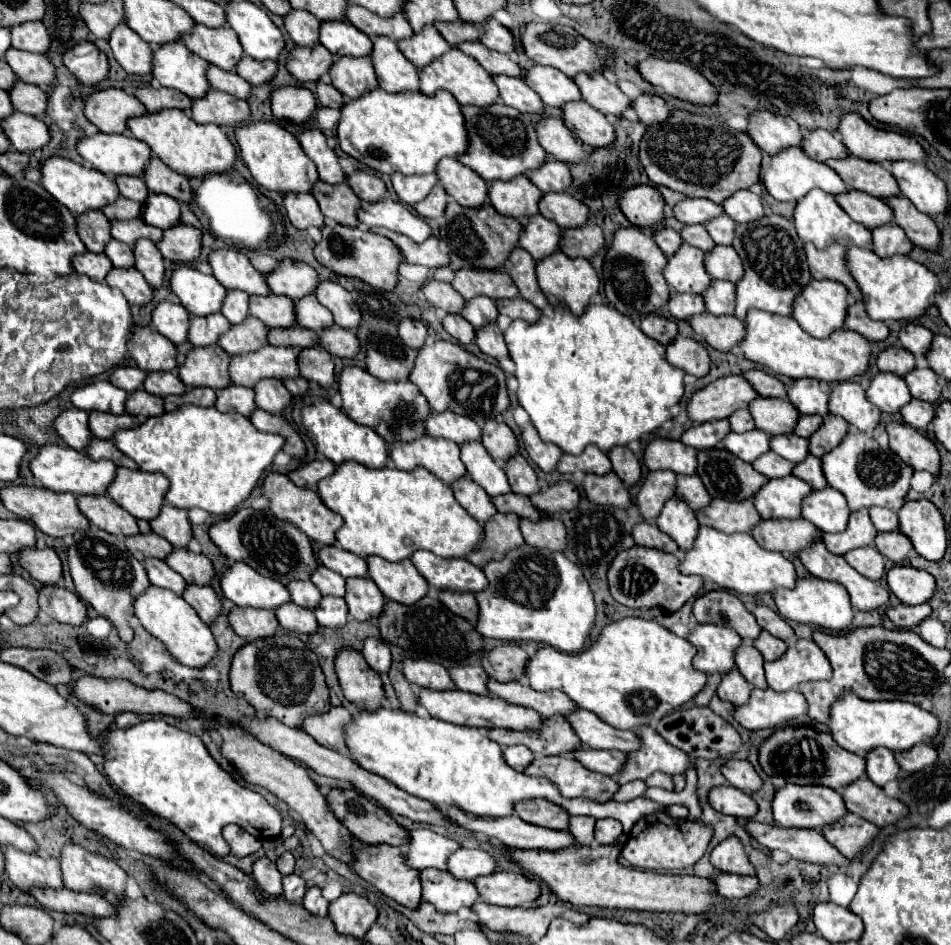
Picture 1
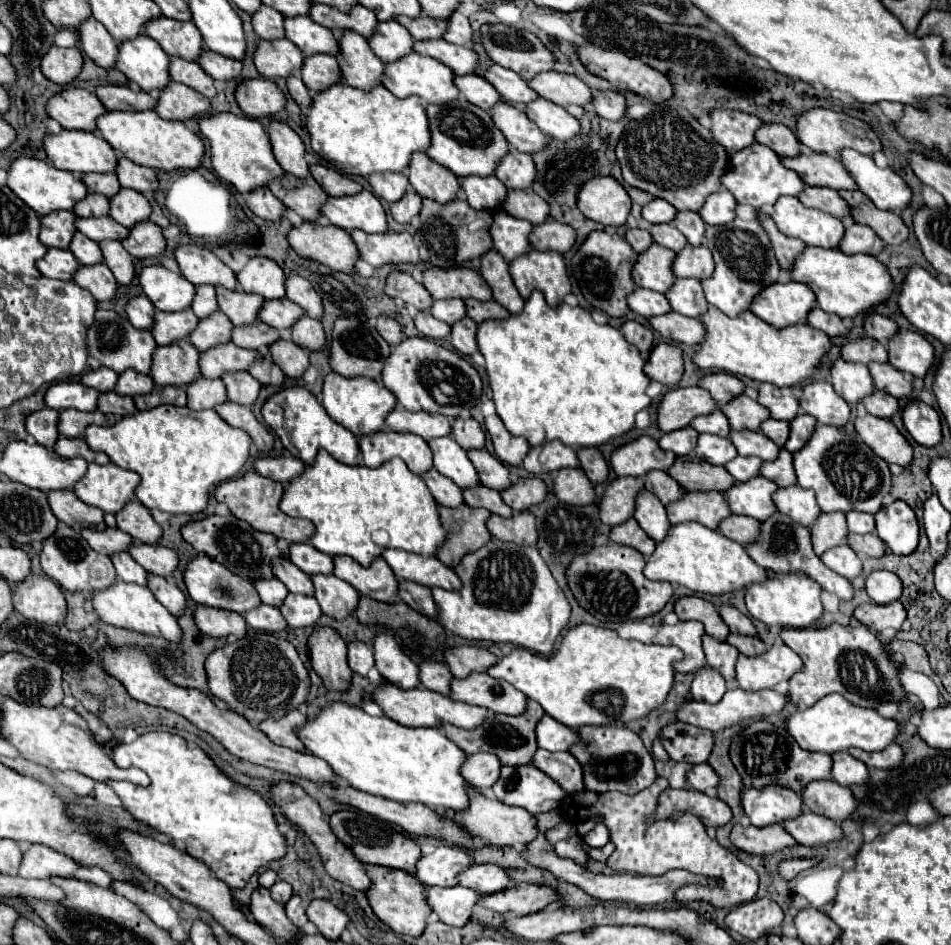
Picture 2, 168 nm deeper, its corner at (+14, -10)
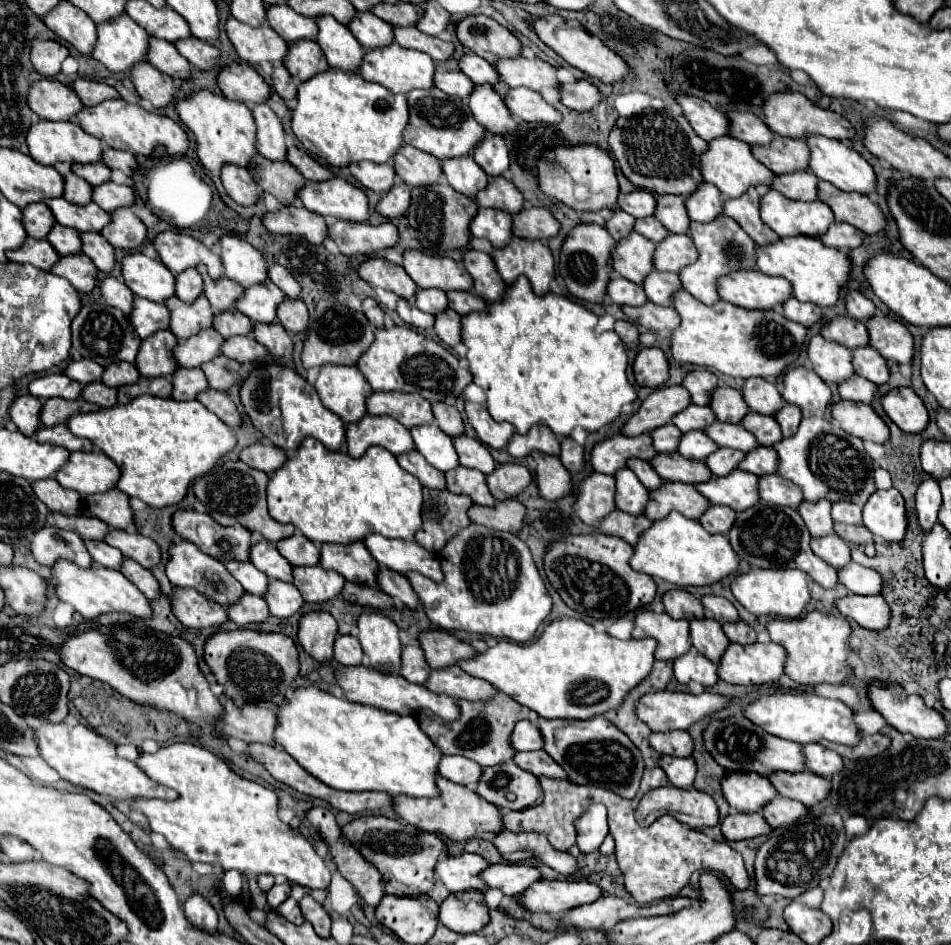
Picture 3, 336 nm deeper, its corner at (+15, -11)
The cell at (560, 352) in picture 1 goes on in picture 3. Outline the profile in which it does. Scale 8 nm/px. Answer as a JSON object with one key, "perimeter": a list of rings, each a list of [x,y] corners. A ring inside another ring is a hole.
{"perimeter":[[[517,277],[515,283],[511,283],[507,289],[505,289],[505,295],[501,301],[495,301],[495,303],[489,303],[485,311],[481,313],[469,313],[469,315],[463,315],[461,317],[461,341],[463,345],[467,347],[467,363],[469,363],[469,371],[473,375],[473,383],[479,385],[483,391],[485,391],[485,397],[487,397],[487,411],[489,415],[495,419],[495,421],[507,421],[511,423],[517,433],[527,433],[529,427],[533,423],[537,425],[545,425],[549,427],[557,437],[567,437],[575,427],[583,427],[587,431],[599,431],[603,425],[611,423],[615,417],[621,415],[621,407],[625,403],[633,403],[637,399],[637,393],[633,389],[633,385],[627,381],[627,353],[625,353],[625,345],[621,343],[619,335],[615,331],[603,331],[599,333],[597,329],[597,315],[591,313],[589,309],[585,309],[583,305],[579,303],[573,303],[569,301],[567,297],[563,295],[555,295],[555,293],[545,293],[545,295],[535,295],[531,291],[531,285],[527,281],[527,277]]]}

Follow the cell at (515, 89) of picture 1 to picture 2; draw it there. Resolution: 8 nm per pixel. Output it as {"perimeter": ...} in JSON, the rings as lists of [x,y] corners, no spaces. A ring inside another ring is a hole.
{"perimeter":[[[478,74],[456,76],[454,84],[458,86],[458,90],[464,94],[464,98],[468,102],[472,102],[474,106],[478,106],[478,108],[482,108],[486,112],[492,106],[496,106],[498,100],[502,100],[498,90],[494,90],[494,86],[490,86],[490,82],[486,82],[486,78],[478,76]]]}

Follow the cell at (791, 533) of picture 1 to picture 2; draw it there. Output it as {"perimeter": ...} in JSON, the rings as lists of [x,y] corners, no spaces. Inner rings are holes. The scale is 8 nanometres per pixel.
{"perimeter":[[[732,514],[730,518],[722,520],[722,524],[718,526],[718,532],[724,534],[726,538],[748,546],[748,542],[756,542],[758,534],[760,534],[760,522],[750,518],[750,516],[736,516]]]}

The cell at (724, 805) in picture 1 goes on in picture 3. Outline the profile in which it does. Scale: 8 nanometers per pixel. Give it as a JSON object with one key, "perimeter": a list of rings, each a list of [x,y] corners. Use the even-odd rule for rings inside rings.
{"perimeter":[[[673,785],[647,791],[639,801],[635,815],[639,825],[651,825],[661,815],[673,815],[679,823],[693,829],[719,823],[719,809],[707,793],[697,789],[679,789]]]}

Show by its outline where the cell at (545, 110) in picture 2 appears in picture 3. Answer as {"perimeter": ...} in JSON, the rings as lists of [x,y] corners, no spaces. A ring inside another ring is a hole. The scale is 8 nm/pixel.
{"perimeter":[[[525,87],[509,89],[505,97],[505,105],[521,121],[537,121],[537,123],[561,121],[561,113],[557,109],[553,109],[537,91],[531,91]]]}

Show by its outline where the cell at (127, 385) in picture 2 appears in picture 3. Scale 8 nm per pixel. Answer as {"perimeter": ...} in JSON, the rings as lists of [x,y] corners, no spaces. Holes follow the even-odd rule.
{"perimeter":[[[113,363],[113,365],[105,367],[105,371],[101,375],[101,381],[107,387],[129,385],[129,383],[135,383],[137,379],[139,379],[139,371],[131,363]]]}

